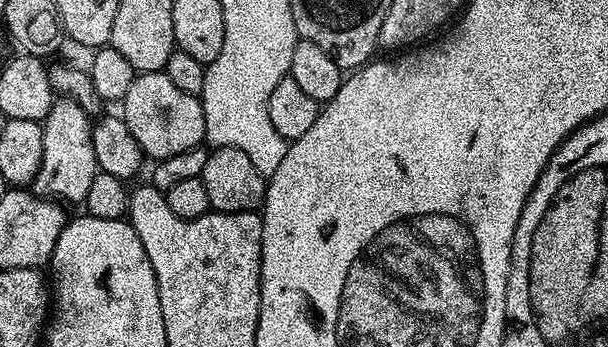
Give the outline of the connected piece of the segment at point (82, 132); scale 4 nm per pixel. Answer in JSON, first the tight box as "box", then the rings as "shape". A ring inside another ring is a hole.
{"box":[32,100,100,202],"shape":[[[55,100],[45,121],[41,122],[44,139],[44,155],[40,155],[40,171],[36,171],[32,189],[39,198],[85,202],[92,179],[100,172],[96,163],[96,151],[92,151],[92,117],[75,101]]]}

